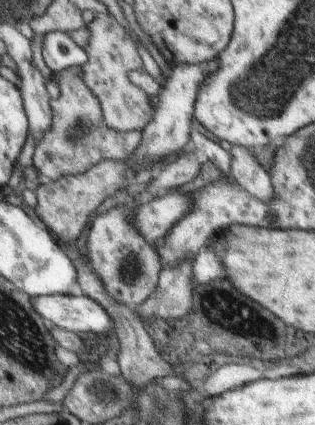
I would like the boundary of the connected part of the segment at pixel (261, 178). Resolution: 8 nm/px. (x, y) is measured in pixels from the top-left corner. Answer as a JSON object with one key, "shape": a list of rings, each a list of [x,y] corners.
{"shape":[[[233,145],[230,154],[230,176],[248,193],[268,201],[274,197],[270,174],[250,149]]]}

